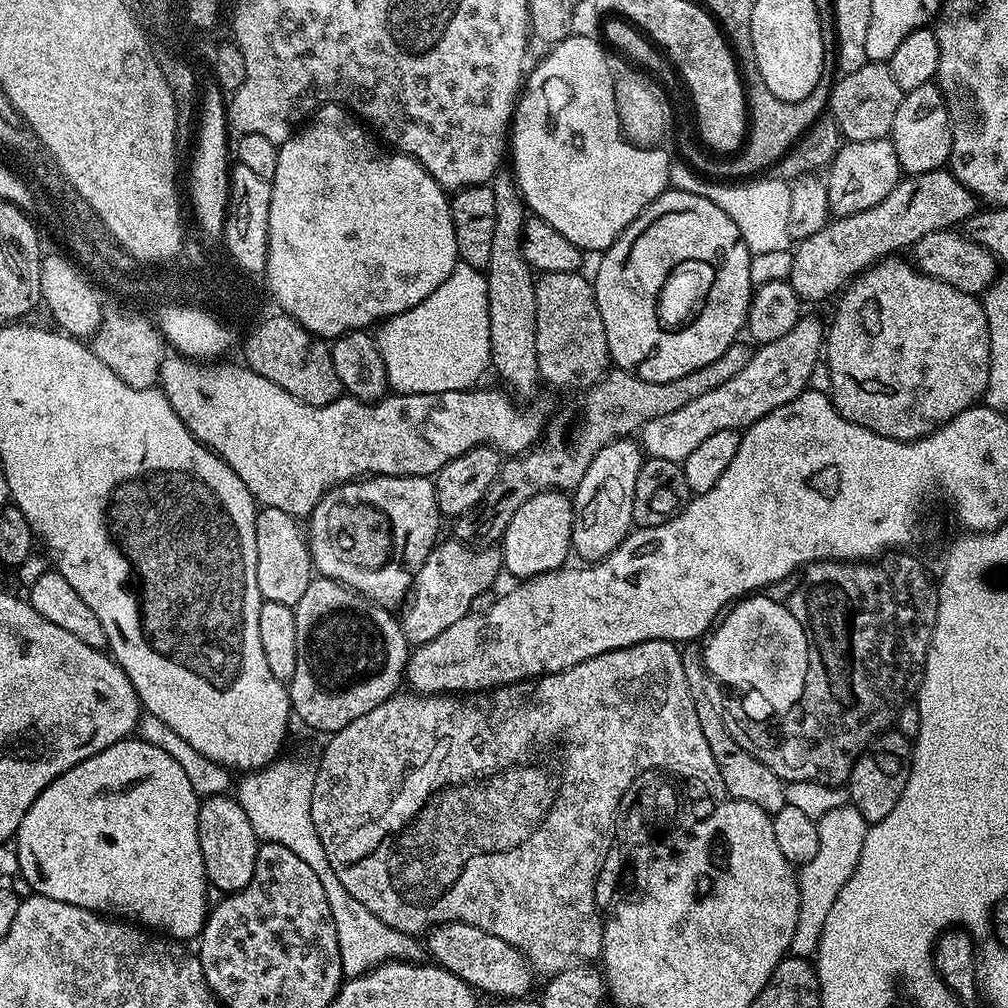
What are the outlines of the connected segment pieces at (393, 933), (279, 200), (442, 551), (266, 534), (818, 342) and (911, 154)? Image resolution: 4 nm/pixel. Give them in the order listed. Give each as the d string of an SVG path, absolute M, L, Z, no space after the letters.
M324 864L324 872L317 872L316 875L330 904L330 914L334 919L335 934L338 937L339 956L342 958L343 972L347 979L360 976L380 963L388 963L390 960L405 959L416 962L423 957L424 948L421 941L419 944L415 935L387 926L386 922L382 922L367 910L366 906L358 902L346 886L342 885L330 864Z
M321 104L315 112L312 113L310 119L303 126L297 127L296 131L292 133L290 139L285 140L283 144L279 145L280 153L278 154L278 170L274 170L274 178L272 181L272 193L270 194L270 227L272 233L272 254L271 254L271 268L269 275L272 280L272 288L275 288L280 300L283 300L284 305L287 305L292 312L299 316L303 321L302 326L313 336L321 338L335 338L343 336L346 332L355 332L357 330L367 329L368 324L375 325L377 322L383 321L389 316L397 316L406 310L410 310L414 306L418 306L418 302L422 302L430 294L434 294L434 290L438 290L438 286L442 286L442 282L446 282L446 278L450 278L450 274L454 270L454 266L458 263L458 246L456 245L456 235L454 234L454 222L452 221L452 206L450 203L450 196L445 189L441 188L439 182L432 177L429 172L420 165L413 156L407 156L405 152L397 152L389 150L353 113L349 112L342 104Z
M455 538L437 543L432 553L426 558L426 562L418 570L414 578L414 591L411 593L412 609L405 616L402 616L402 627L404 637L409 645L419 646L438 638L442 630L447 630L449 626L454 626L462 617L469 615L473 611L472 603L478 594L489 591L496 580L496 575L502 572L502 552L496 546L469 546Z
M261 507L256 513L256 541L258 542L258 590L264 600L282 602L282 606L295 609L298 598L306 594L306 586L314 578L312 551L308 549L305 533L298 525L297 517L286 510Z
M808 314L801 315L794 330L782 334L782 338L776 339L775 342L759 345L753 351L750 362L746 362L746 367L739 374L734 374L734 378L722 382L722 386L702 394L702 398L697 398L687 406L681 406L671 414L662 414L662 418L654 418L641 426L638 430L638 443L641 449L651 458L666 458L670 462L680 464L704 439L710 438L710 434L718 434L718 430L727 428L737 430L748 428L766 414L770 414L770 410L778 410L778 406L786 406L786 402L790 402L809 387L810 374L814 374L814 366L821 363L825 348L826 324Z
M935 83L923 84L918 90L903 93L898 114L894 114L890 139L900 167L907 175L917 176L947 165L952 145L952 119L948 116L944 94Z

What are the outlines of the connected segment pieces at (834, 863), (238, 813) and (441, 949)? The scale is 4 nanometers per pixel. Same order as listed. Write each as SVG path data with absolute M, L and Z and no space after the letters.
M851 804L835 807L829 813L817 819L818 853L810 862L801 865L797 873L799 882L799 914L798 925L795 926L794 937L791 938L789 953L796 957L809 959L815 955L820 944L822 928L825 926L826 915L829 914L838 891L849 881L850 875L858 866L862 854L862 845L869 830L869 824L858 814Z
M231 795L210 796L200 800L200 809L198 810L198 846L202 850L202 862L208 875L209 885L216 888L220 894L231 894L240 892L254 878L254 862L260 849L261 841L257 840L252 825L253 817L249 809L244 808L236 800L231 800Z
M438 924L426 933L426 952L440 967L462 978L477 993L489 992L492 998L524 998L532 988L534 969L524 953L510 942L469 924Z

